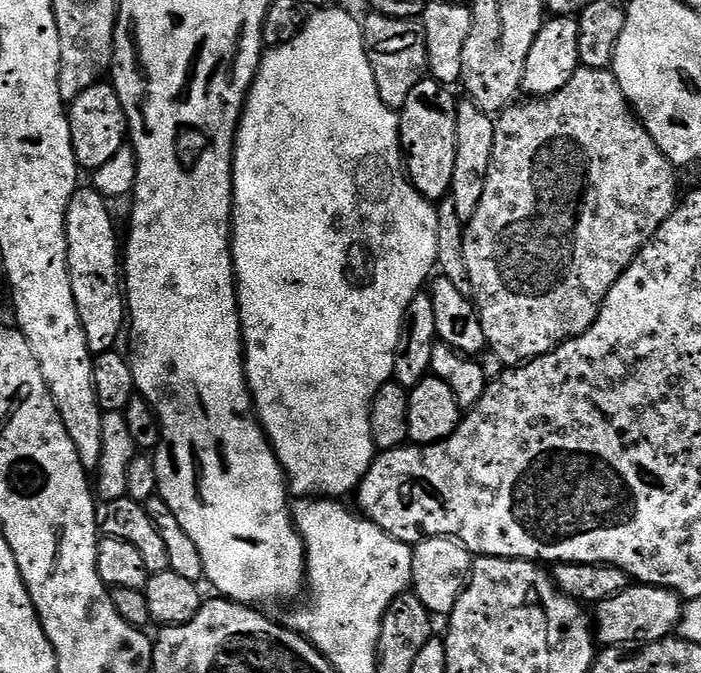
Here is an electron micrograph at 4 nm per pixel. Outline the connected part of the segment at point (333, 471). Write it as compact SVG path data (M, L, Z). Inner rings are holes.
M339 6L321 8L309 15L304 28L290 42L286 42L277 48L269 48L265 51L261 61L260 69L256 71L256 80L252 89L248 91L248 101L244 104L244 113L240 115L240 126L236 129L236 156L232 160L232 261L236 267L236 294L240 297L240 325L244 335L244 371L248 373L248 388L252 392L254 411L268 437L276 457L284 467L284 475L288 481L288 487L300 498L344 498L344 495L355 493L360 487L362 478L370 470L378 449L372 442L370 434L370 406L377 390L393 379L394 358L398 338L402 330L402 322L406 314L406 306L421 290L429 283L434 269L437 267L436 255L438 254L438 218L437 205L428 200L409 180L404 166L404 152L400 148L400 118L393 109L382 102L378 94L378 82L374 82L374 70L370 70L370 58L366 54L364 45L364 29L359 19L355 20L348 12L343 12Z

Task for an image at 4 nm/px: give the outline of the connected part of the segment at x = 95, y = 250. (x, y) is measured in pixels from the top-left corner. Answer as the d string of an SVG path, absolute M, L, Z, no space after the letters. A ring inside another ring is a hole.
M77 187L66 210L66 238L68 239L68 269L78 306L78 318L86 334L86 346L94 354L113 351L120 340L120 331L126 328L126 296L122 291L122 244L116 241L116 224L112 221L109 201L95 187Z

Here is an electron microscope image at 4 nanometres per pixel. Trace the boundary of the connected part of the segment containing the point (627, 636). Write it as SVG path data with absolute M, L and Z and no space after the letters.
M637 583L622 594L614 594L610 599L603 600L594 608L594 635L601 645L610 644L634 644L640 641L649 644L658 642L662 638L673 635L680 626L680 613L682 611L681 597L672 592L669 588L656 588L652 584Z

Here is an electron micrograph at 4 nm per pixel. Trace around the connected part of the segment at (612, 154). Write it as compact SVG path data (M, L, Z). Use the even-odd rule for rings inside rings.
M579 67L576 69L574 78L570 78L570 82L566 82L566 86L562 86L562 90L558 90L549 96L541 96L539 98L525 99L525 104L521 102L513 103L504 109L495 117L496 129L494 130L494 154L490 158L490 174L486 174L486 190L482 190L482 202L478 206L478 210L474 210L474 214L466 221L464 230L464 253L466 254L466 270L470 270L470 282L472 283L471 297L476 305L480 321L482 322L482 334L486 334L486 342L488 343L487 351L493 352L498 359L504 363L504 366L519 366L527 364L529 360L536 360L539 356L550 354L558 346L562 346L568 340L573 340L576 336L586 334L586 330L590 330L590 326L594 326L594 322L600 313L600 307L604 304L606 294L610 294L610 290L614 286L614 282L618 282L618 278L622 278L622 274L634 262L634 258L645 248L649 242L656 237L656 232L666 222L666 218L672 216L672 212L678 206L678 196L676 200L676 172L671 160L668 160L662 154L662 150L654 142L654 138L650 138L650 134L644 128L644 123L640 121L640 117L632 110L631 104L622 94L622 86L618 86L616 76L607 68L602 70L594 70L593 68Z

